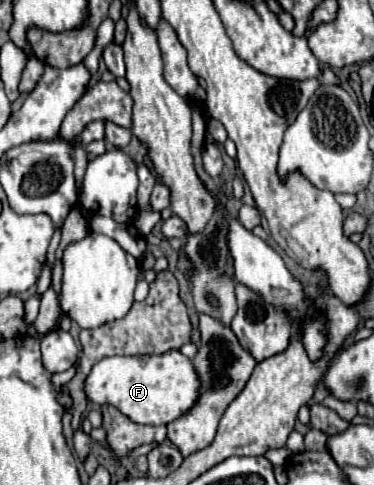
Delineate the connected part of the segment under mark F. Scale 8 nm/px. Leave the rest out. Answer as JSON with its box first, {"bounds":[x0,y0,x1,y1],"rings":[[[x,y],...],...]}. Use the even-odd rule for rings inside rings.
{"bounds":[87,351,199,425],"rings":[[[167,351],[163,355],[139,357],[105,357],[93,365],[87,381],[87,399],[97,405],[113,405],[135,423],[167,425],[189,411],[197,399],[199,379],[181,351]]]}

